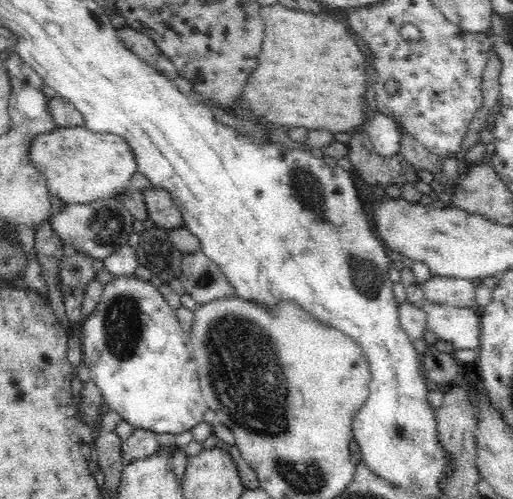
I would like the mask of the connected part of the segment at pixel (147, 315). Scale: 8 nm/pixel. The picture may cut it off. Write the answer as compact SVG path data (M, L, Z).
M141 273L131 276L114 276L113 280L105 283L101 300L97 303L95 310L79 324L78 333L82 344L82 363L89 370L90 379L97 384L97 388L101 391L102 397L105 398L105 404L109 406L109 410L117 412L122 420L128 422L134 429L145 429L155 434L177 435L181 432L187 432L187 430L190 431L203 421L203 414L205 414L208 406L202 397L199 373L195 369L196 360L192 354L194 343L190 339L190 332L183 330L177 319L176 309L162 297L158 288L149 283L146 275Z

